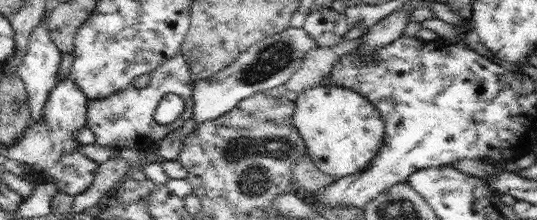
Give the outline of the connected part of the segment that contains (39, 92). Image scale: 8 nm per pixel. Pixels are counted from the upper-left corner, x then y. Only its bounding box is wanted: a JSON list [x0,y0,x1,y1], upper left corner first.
[17,20,63,122]

